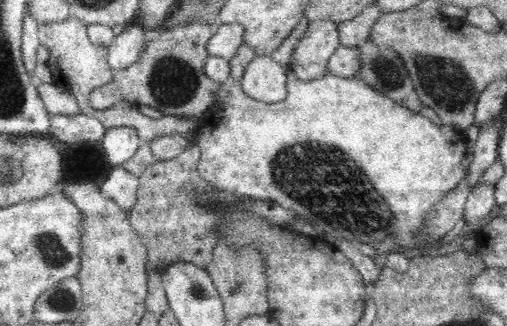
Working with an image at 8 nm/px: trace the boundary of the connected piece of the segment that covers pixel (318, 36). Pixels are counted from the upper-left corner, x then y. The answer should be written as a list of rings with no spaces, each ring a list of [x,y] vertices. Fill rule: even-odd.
[[[329,20],[309,21],[305,35],[290,52],[298,80],[314,80],[328,73],[328,60],[339,46],[337,26]]]

